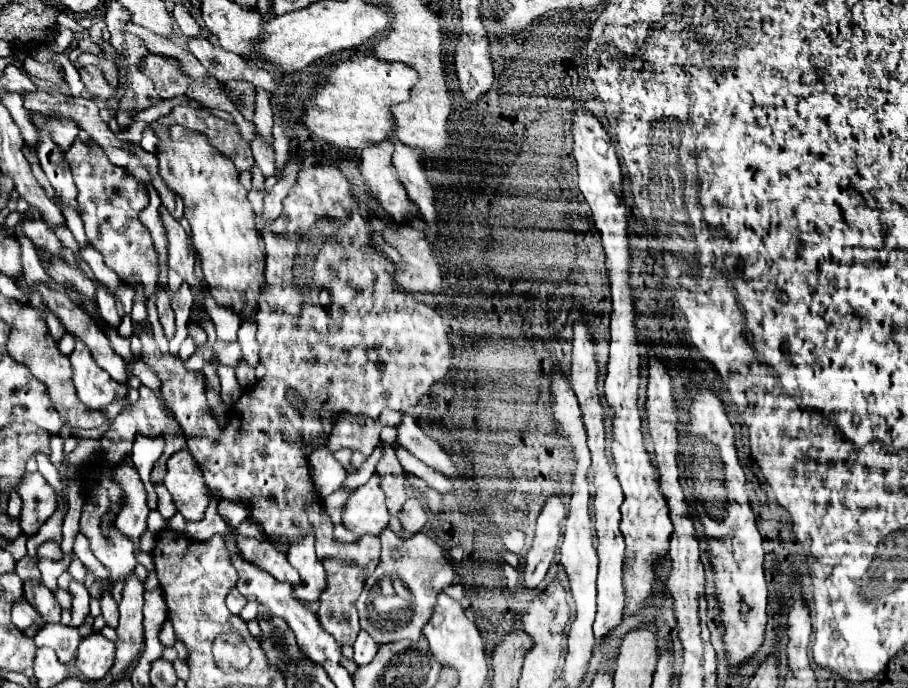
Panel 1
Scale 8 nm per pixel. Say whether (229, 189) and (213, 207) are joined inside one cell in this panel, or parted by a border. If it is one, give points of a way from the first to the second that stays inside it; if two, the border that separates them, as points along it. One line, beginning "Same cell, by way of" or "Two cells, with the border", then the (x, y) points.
Same cell, by way of (222, 198)

